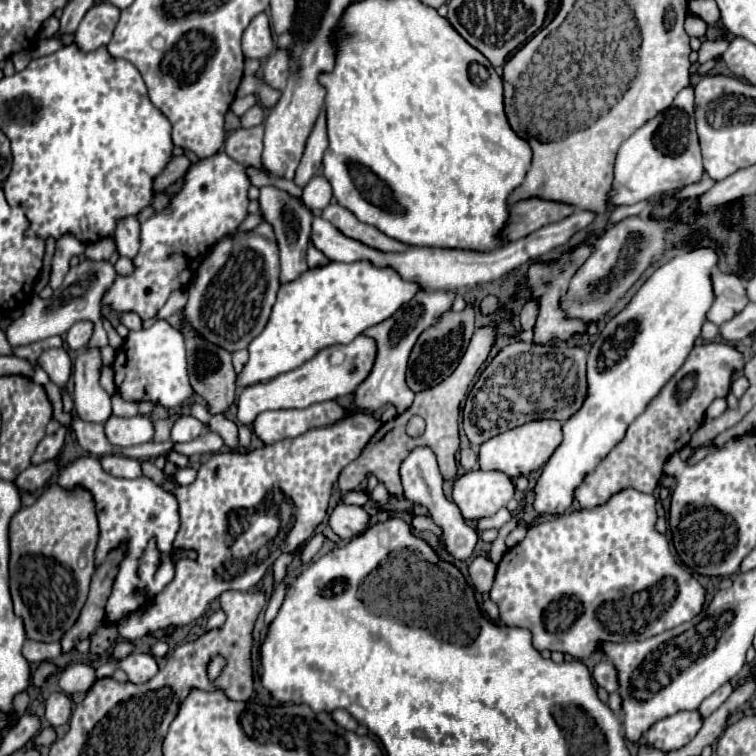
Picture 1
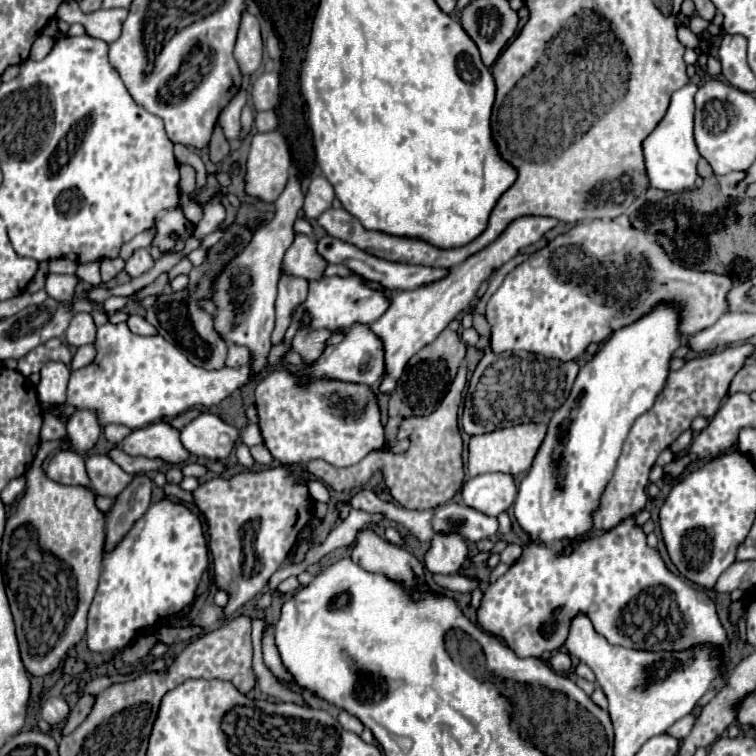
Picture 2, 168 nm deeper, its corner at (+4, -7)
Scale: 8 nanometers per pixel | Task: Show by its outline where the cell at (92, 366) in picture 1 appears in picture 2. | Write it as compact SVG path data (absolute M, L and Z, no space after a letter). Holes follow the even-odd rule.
M78 409L68 421L66 421L66 429L68 429L68 441L72 445L72 451L84 455L88 453L98 437L100 437L100 423L96 419L96 413L92 411L82 411Z

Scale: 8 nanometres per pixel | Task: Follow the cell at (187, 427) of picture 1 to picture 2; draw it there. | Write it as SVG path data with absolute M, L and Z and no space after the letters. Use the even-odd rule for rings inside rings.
M202 413L196 417L192 423L188 423L182 429L182 443L184 447L202 459L210 461L222 461L230 455L234 441L242 437L248 447L262 443L262 435L258 425L250 425L244 431L238 431L236 427L224 423L218 415L212 413Z

